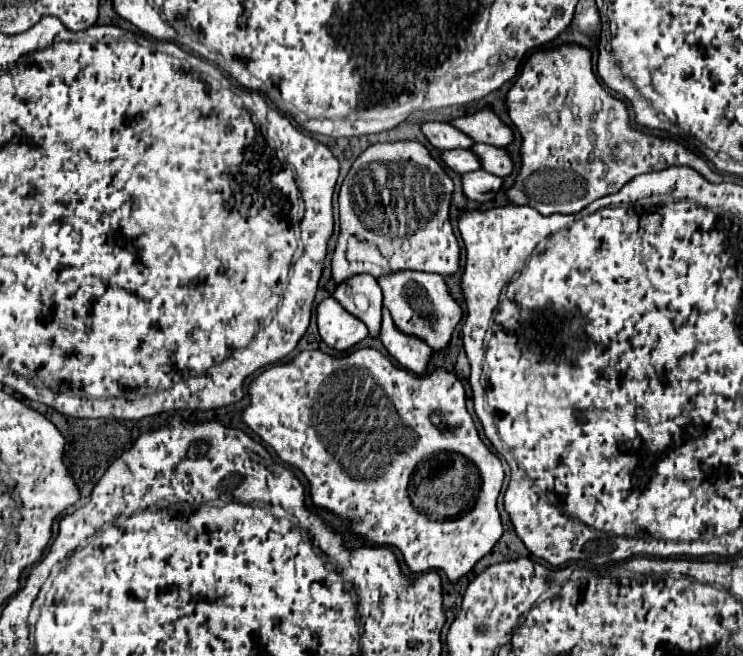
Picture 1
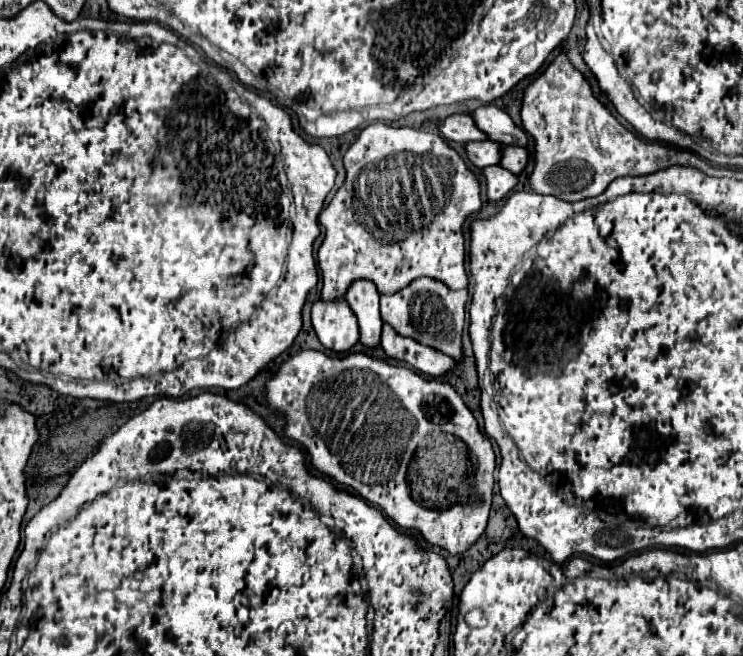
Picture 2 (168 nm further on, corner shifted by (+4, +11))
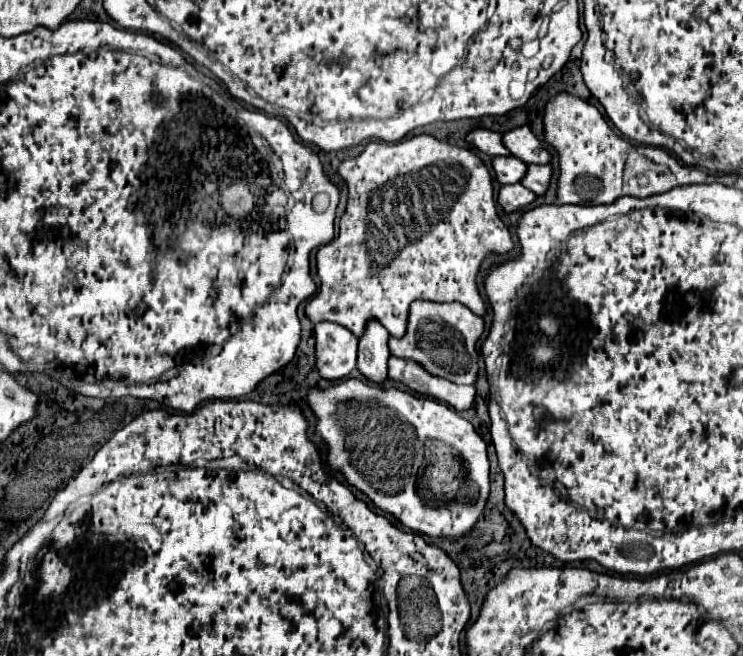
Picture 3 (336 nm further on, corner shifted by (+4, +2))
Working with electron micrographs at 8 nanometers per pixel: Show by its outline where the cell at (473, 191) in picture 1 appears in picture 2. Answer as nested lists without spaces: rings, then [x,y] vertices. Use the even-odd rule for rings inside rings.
[[[490,166],[490,168],[482,168],[482,176],[486,180],[486,194],[490,200],[500,200],[504,198],[518,182],[518,178],[504,170],[502,166]]]

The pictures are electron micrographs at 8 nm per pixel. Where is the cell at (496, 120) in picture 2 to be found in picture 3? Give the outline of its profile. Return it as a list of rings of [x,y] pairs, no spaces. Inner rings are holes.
[[[526,125],[504,133],[504,145],[510,149],[510,153],[514,157],[522,159],[524,163],[546,165],[552,161],[550,151],[546,151],[546,147],[534,137],[530,127],[526,127]]]

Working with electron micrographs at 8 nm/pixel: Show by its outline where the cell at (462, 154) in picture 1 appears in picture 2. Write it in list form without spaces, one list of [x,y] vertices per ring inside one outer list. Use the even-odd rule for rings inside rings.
[[[480,140],[480,142],[468,142],[464,146],[468,160],[476,166],[476,168],[484,168],[484,166],[492,166],[500,162],[500,144],[492,142],[492,140]]]

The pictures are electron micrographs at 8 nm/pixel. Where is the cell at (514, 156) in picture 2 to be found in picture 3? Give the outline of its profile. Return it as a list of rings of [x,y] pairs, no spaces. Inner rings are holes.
[[[528,165],[528,173],[522,179],[522,185],[534,191],[536,195],[544,195],[550,189],[552,173],[554,171],[550,165]]]

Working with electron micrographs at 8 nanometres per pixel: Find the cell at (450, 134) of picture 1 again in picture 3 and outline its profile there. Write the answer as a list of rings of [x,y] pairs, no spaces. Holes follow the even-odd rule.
[[[476,129],[466,139],[468,139],[468,143],[476,145],[482,153],[488,153],[492,157],[508,157],[510,155],[506,145],[502,145],[502,135],[496,133],[496,131]]]

